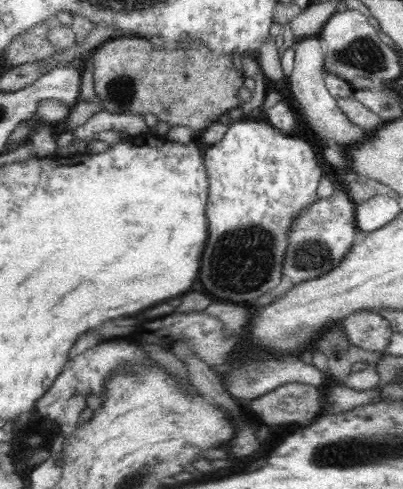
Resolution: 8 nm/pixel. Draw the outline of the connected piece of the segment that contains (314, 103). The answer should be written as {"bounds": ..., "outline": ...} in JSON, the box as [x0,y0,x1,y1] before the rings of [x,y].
{"bounds":[288,37,373,147],"outline":[[[312,37],[303,41],[297,40],[293,71],[288,78],[291,89],[290,99],[296,108],[304,114],[304,121],[314,130],[324,143],[338,142],[342,146],[353,147],[368,140],[373,131],[367,130],[352,121],[346,111],[342,111],[338,105],[337,97],[328,90],[324,80],[326,72],[325,60],[322,52],[323,41],[320,38]]]}

